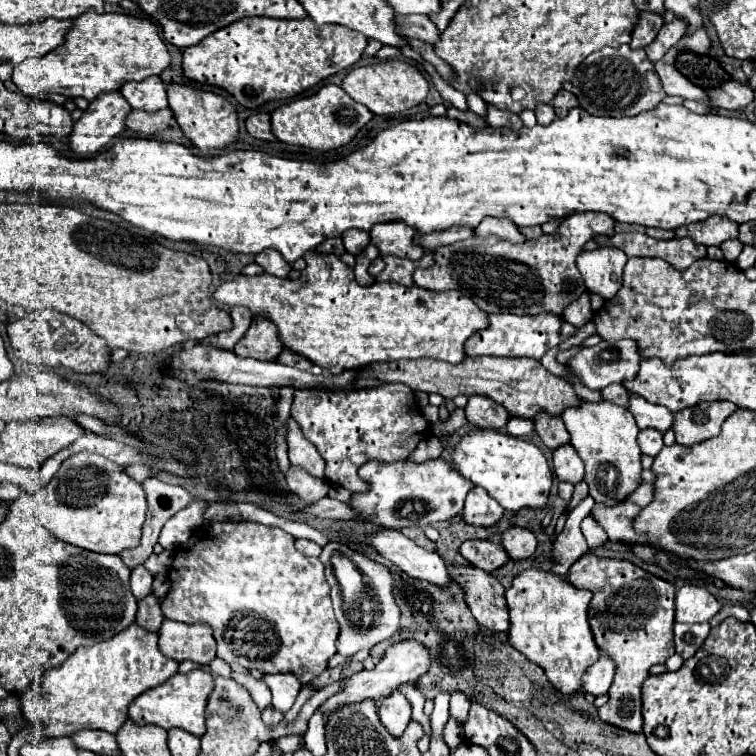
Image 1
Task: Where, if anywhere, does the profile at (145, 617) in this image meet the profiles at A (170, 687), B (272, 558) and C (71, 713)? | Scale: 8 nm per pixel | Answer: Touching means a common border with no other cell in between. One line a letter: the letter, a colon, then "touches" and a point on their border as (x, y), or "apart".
A: apart
B: touches (162, 611)
C: touches (145, 628)

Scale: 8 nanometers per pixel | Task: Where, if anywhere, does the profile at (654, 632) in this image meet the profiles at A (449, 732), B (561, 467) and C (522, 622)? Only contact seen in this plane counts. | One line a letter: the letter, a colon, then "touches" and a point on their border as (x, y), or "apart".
A: apart
B: apart
C: touches (588, 610)

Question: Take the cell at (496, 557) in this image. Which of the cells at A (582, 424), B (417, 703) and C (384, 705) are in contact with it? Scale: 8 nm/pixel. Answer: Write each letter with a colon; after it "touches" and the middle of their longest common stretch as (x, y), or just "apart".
A: apart
B: apart
C: apart

